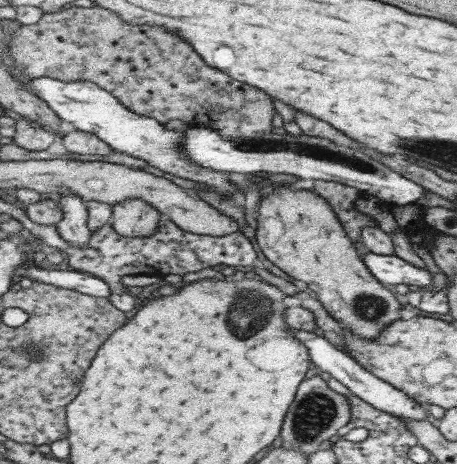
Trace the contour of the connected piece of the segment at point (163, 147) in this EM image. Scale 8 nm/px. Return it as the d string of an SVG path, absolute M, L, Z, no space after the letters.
M42 76L32 78L25 85L46 101L62 120L73 124L76 130L97 135L102 141L109 143L115 151L144 159L150 165L175 176L205 183L220 193L236 189L228 172L202 167L183 153L186 131L176 132L165 129L165 124L156 120L155 117L134 113L114 93L102 89L97 83L91 81L68 83L53 77Z

